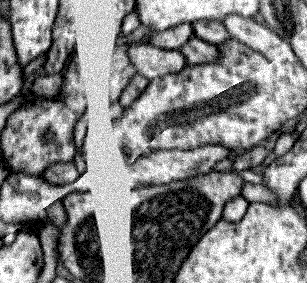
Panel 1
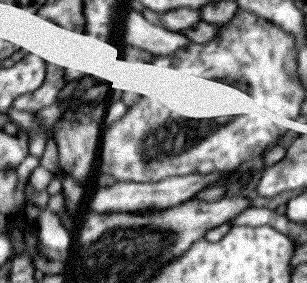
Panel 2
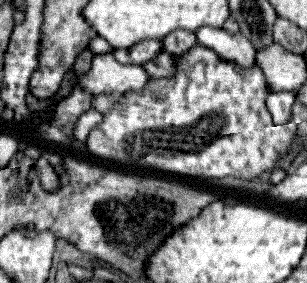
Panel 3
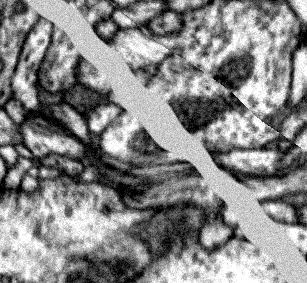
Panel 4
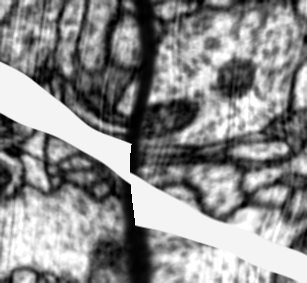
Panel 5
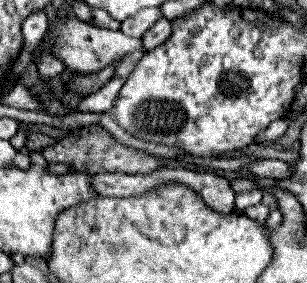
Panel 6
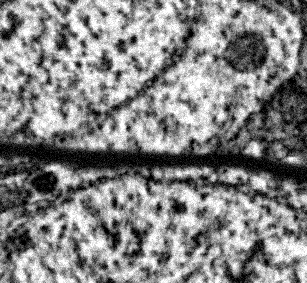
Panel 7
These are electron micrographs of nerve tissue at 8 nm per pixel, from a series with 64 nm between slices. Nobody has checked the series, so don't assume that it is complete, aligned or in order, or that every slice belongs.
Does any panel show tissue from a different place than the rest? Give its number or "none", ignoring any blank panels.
7

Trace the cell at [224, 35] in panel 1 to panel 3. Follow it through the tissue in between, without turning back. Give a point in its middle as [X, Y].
[177, 43]

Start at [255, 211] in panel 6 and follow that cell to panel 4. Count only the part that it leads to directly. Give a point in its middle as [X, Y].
[278, 209]

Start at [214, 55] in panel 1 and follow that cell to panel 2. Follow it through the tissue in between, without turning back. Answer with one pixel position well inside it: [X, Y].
[203, 34]

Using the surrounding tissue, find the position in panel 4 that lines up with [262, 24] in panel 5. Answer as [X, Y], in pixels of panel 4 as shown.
[260, 16]

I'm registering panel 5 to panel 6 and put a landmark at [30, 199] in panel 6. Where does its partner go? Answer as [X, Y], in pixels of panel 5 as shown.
[62, 222]

